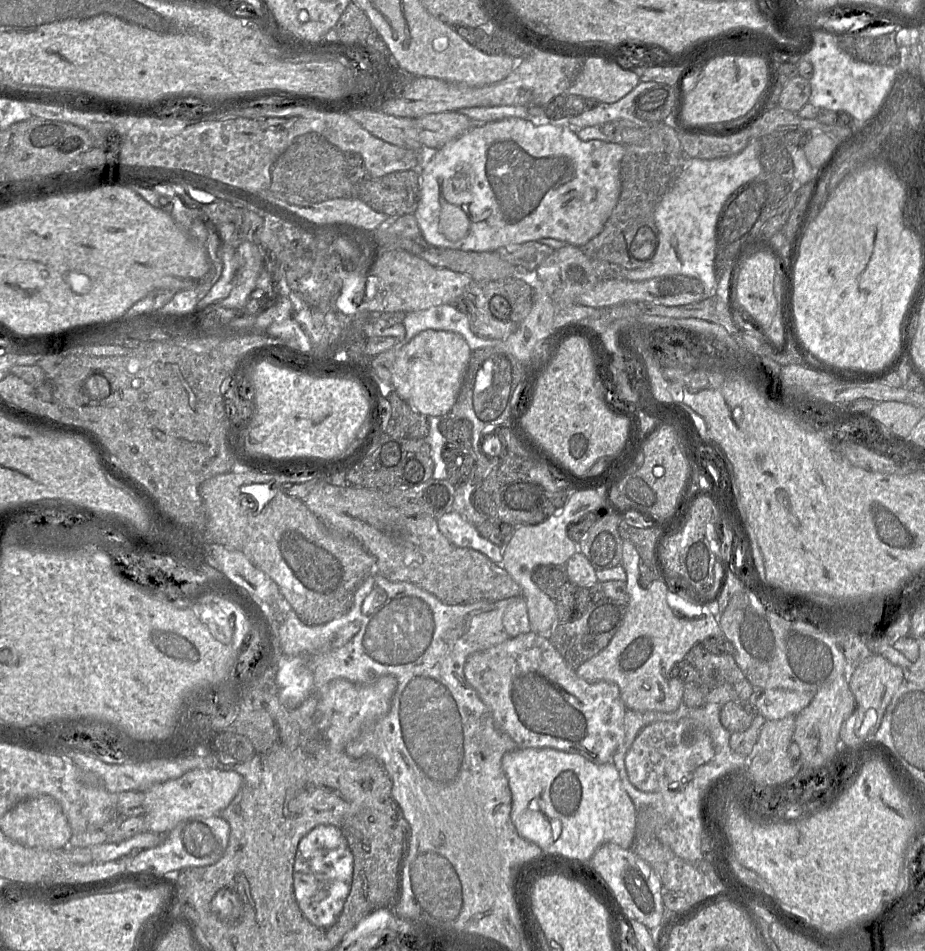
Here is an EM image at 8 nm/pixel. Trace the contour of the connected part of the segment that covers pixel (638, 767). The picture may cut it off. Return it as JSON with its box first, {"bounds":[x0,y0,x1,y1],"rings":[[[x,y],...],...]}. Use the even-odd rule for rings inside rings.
{"bounds":[625,718,715,792],"rings":[[[682,718],[678,721],[674,722],[667,722],[667,721],[659,721],[659,722],[654,722],[652,724],[647,725],[644,727],[636,736],[634,739],[633,743],[629,747],[626,755],[625,755],[625,767],[627,771],[628,778],[631,782],[631,784],[636,787],[639,790],[645,791],[645,792],[656,792],[658,790],[663,790],[665,788],[668,788],[668,786],[673,783],[680,781],[681,779],[685,778],[686,776],[691,776],[693,774],[693,771],[697,769],[699,766],[708,763],[710,760],[713,759],[715,755],[715,747],[714,743],[711,739],[711,736],[709,732],[706,730],[703,724],[699,723],[695,719],[691,718]]]}

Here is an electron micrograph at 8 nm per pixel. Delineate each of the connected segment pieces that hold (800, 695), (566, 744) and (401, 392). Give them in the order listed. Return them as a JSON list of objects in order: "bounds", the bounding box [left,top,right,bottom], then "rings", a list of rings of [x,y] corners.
[{"bounds":[755,689,816,720],"rings":[[[782,689],[764,690],[755,702],[757,713],[766,720],[779,720],[796,716],[807,707],[816,692],[795,692]]]},{"bounds":[464,631,627,764],"rings":[[[533,631],[508,638],[471,654],[466,660],[464,674],[492,714],[496,726],[509,735],[518,748],[552,748],[579,754],[597,764],[612,763],[625,734],[627,709],[619,687],[609,681],[589,682],[579,677],[549,638]]]},{"bounds":[391,330,471,417],"rings":[[[424,330],[408,343],[399,344],[391,388],[420,414],[447,417],[461,390],[471,352],[465,339],[458,333]]]}]

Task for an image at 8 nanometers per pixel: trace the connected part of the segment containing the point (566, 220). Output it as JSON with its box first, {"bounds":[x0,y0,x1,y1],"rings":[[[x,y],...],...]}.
{"bounds":[414,118,626,252],"rings":[[[505,118],[488,122],[465,132],[441,148],[430,152],[427,161],[420,167],[420,199],[414,212],[425,241],[436,247],[463,251],[493,252],[509,244],[539,241],[554,238],[578,247],[596,237],[603,230],[621,194],[621,161],[626,147],[620,143],[600,140],[581,140],[570,125],[552,123],[536,125],[529,119]]]}

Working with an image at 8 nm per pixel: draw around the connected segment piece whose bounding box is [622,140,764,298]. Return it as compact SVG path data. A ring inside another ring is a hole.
M751 140L738 154L726 158L687 158L669 190L654 211L659 247L654 263L646 268L622 268L623 279L644 281L661 276L683 275L702 282L705 298L716 294L717 226L728 199L743 185L763 173L761 141Z

